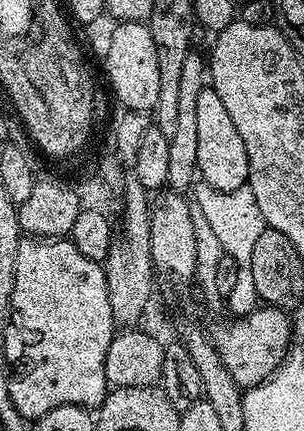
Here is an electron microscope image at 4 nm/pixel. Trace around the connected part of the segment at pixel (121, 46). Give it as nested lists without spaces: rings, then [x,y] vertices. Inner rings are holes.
[[[120,22],[108,36],[108,49],[104,52],[104,68],[112,83],[112,92],[121,104],[121,109],[130,112],[151,113],[158,102],[160,89],[160,57],[158,44],[152,40],[153,31],[144,22]]]

